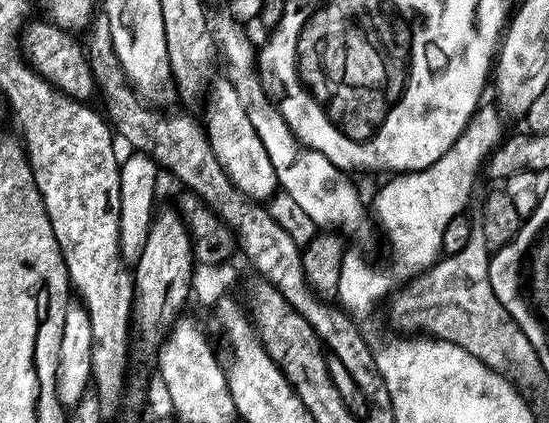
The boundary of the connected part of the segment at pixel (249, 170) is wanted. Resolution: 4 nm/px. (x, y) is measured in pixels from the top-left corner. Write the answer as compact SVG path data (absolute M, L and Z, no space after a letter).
M217 75L207 87L207 103L205 105L205 119L203 128L207 140L213 149L221 169L240 191L254 201L263 201L271 197L278 188L276 174L270 164L269 155L263 143L257 137L256 130L249 122L244 106L238 100L237 91L224 75Z

